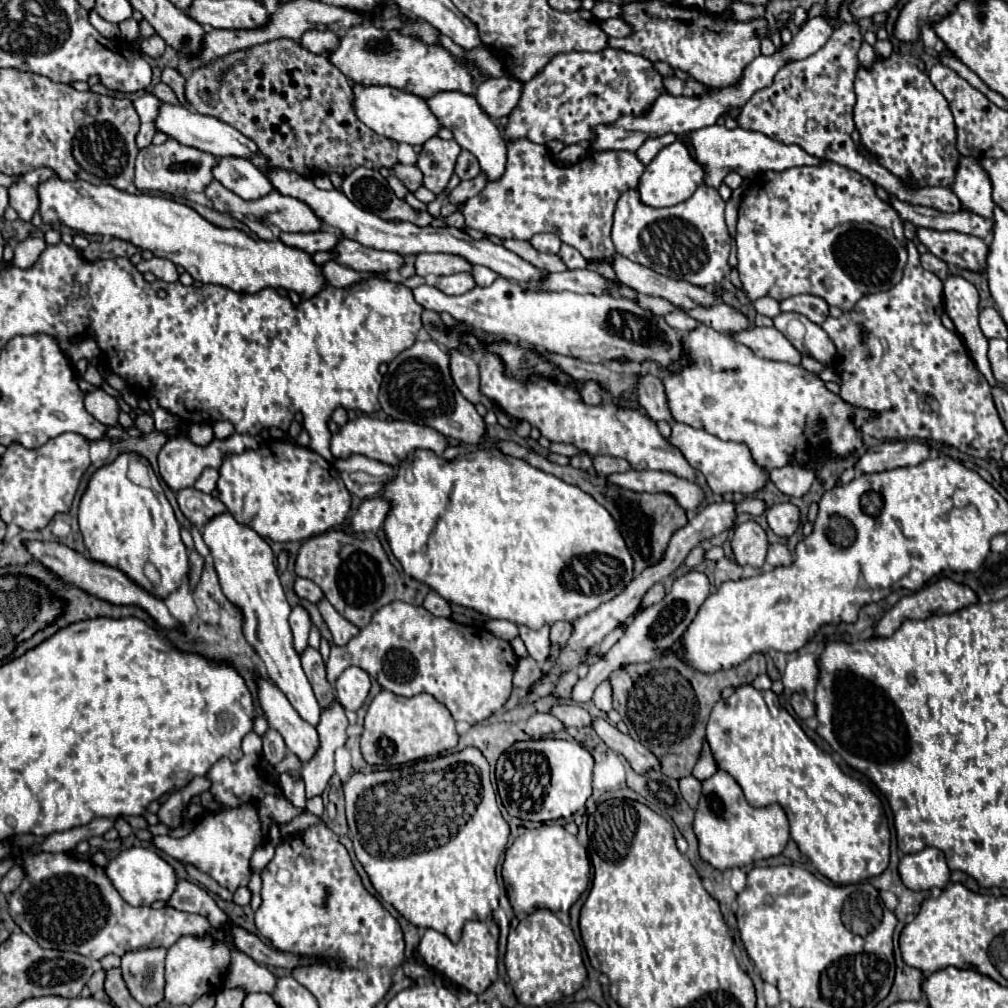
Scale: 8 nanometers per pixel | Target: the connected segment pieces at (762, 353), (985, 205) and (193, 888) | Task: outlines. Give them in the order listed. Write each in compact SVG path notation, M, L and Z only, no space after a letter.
M755 327L751 331L741 331L733 337L735 341L747 345L757 357L771 359L771 361L783 361L791 365L801 363L803 355L775 327Z
M961 159L951 191L959 197L965 211L973 211L981 217L993 217L995 203L991 199L991 181L989 175L979 167L977 159Z
M179 879L175 893L169 899L169 905L179 909L179 911L187 911L187 913L199 913L203 917L207 917L211 921L213 927L227 931L227 941L231 941L229 937L229 929L227 929L227 915L215 905L215 901L209 897L209 893L205 889L201 889L199 885Z

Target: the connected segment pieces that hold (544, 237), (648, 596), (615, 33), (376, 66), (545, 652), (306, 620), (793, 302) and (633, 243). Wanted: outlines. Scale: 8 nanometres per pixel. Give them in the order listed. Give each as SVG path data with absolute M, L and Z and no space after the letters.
M539 233L531 239L531 245L543 253L559 253L561 239L555 233Z
M655 583L655 585L645 593L645 597L643 597L641 605L639 605L639 611L651 607L653 603L659 603L663 597L665 597L665 589L663 589L663 585L661 585L661 583Z
M605 19L605 21L601 21L601 29L609 35L609 37L625 37L625 35L629 35L631 33L631 27L625 23L625 21L621 21L621 19Z
M375 25L351 27L343 37L339 47L331 53L329 61L349 75L357 83L367 85L389 85L419 97L431 97L441 91L461 91L467 95L475 93L473 77L465 67L461 67L453 55L441 45L425 45L415 37L405 37L397 29L387 31Z
M521 625L521 627L519 627L519 637L521 637L521 641L525 643L527 653L529 653L539 665L543 665L545 659L549 657L549 651L551 651L549 625L545 625L545 627L537 629L537 631Z
M301 603L291 609L289 625L293 629L295 649L297 649L297 653L303 653L303 649L307 647L307 637L309 637L309 629L311 629L311 615Z
M795 295L781 301L781 311L801 313L813 323L821 325L829 315L829 305L823 297L817 297L817 295Z
M701 185L687 201L663 209L643 205L637 189L629 189L621 193L615 203L611 239L619 255L641 263L659 275L687 281L697 287L713 287L731 271L727 261L731 253L731 235L725 225L723 209L725 201L719 191L709 185Z

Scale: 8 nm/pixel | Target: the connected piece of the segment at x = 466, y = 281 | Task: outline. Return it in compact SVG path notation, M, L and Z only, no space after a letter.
M457 273L449 277L439 277L435 287L445 295L463 295L475 287L475 281L471 273Z

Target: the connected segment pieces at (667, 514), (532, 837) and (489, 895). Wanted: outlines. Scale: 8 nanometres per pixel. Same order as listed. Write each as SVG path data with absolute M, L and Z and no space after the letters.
M497 441L497 447L505 453L505 455L511 455L511 457L517 457L517 459L523 459L527 461L529 465L545 471L545 473L551 473L571 485L577 485L579 489L583 489L585 493L589 493L597 503L601 503L617 521L619 525L619 531L621 535L625 537L625 543L635 559L635 571L641 573L643 569L647 567L653 567L657 565L661 559L663 559L663 553L665 553L665 547L669 543L669 539L673 537L673 533L677 529L681 529L685 523L687 523L687 517L685 517L685 511L677 505L677 501L667 495L667 493L635 493L635 491L627 491L623 487L617 487L609 481L605 481L603 477L599 477L595 471L583 471L583 469L575 469L571 465L567 467L561 467L561 465L555 465L551 461L547 461L543 455L537 455L537 453L531 453L523 447L519 447L517 443L513 441Z
M541 825L537 829L527 829L505 851L503 883L517 913L533 913L535 909L549 909L553 913L569 911L587 889L589 877L591 869L585 847L581 847L577 837L567 833L561 825Z
M467 747L459 753L451 753L451 755L441 755L435 759L423 759L423 761L413 761L413 763L405 763L401 767L395 767L391 771L373 771L373 773L353 773L349 777L347 783L343 783L343 791L345 791L345 803L347 803L347 823L349 823L349 837L353 841L353 849L355 855L359 859L359 863L363 865L365 873L369 875L375 891L381 895L381 899L389 905L393 905L409 923L413 923L415 927L423 927L423 929L435 929L439 933L443 933L445 937L449 937L453 943L457 943L461 939L461 929L465 925L465 921L485 921L497 907L499 907L499 883L497 883L497 875L495 875L495 867L497 861L501 859L501 853L507 847L507 839L509 839L509 825L503 819L499 807L497 807L497 797L495 797L495 789L489 781L489 765L487 759L473 747Z

